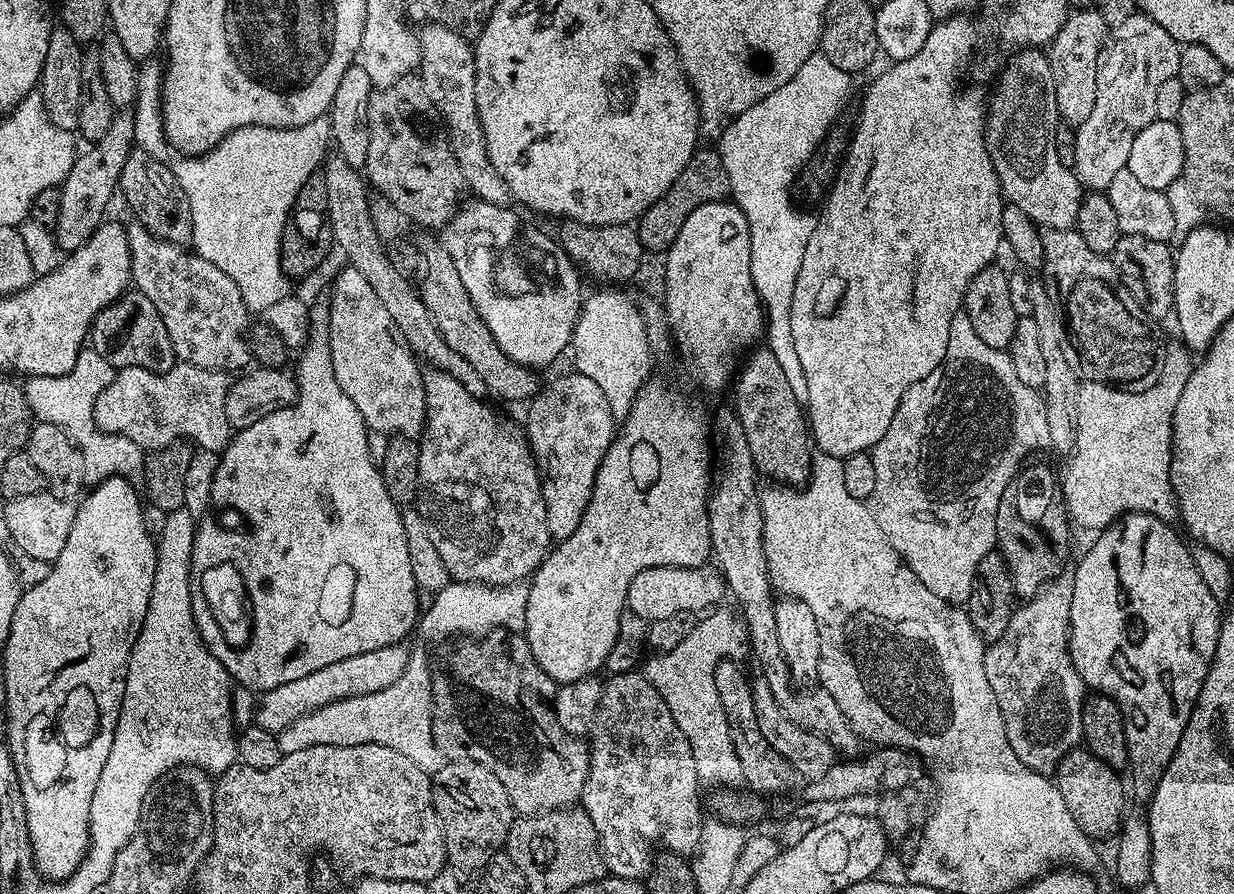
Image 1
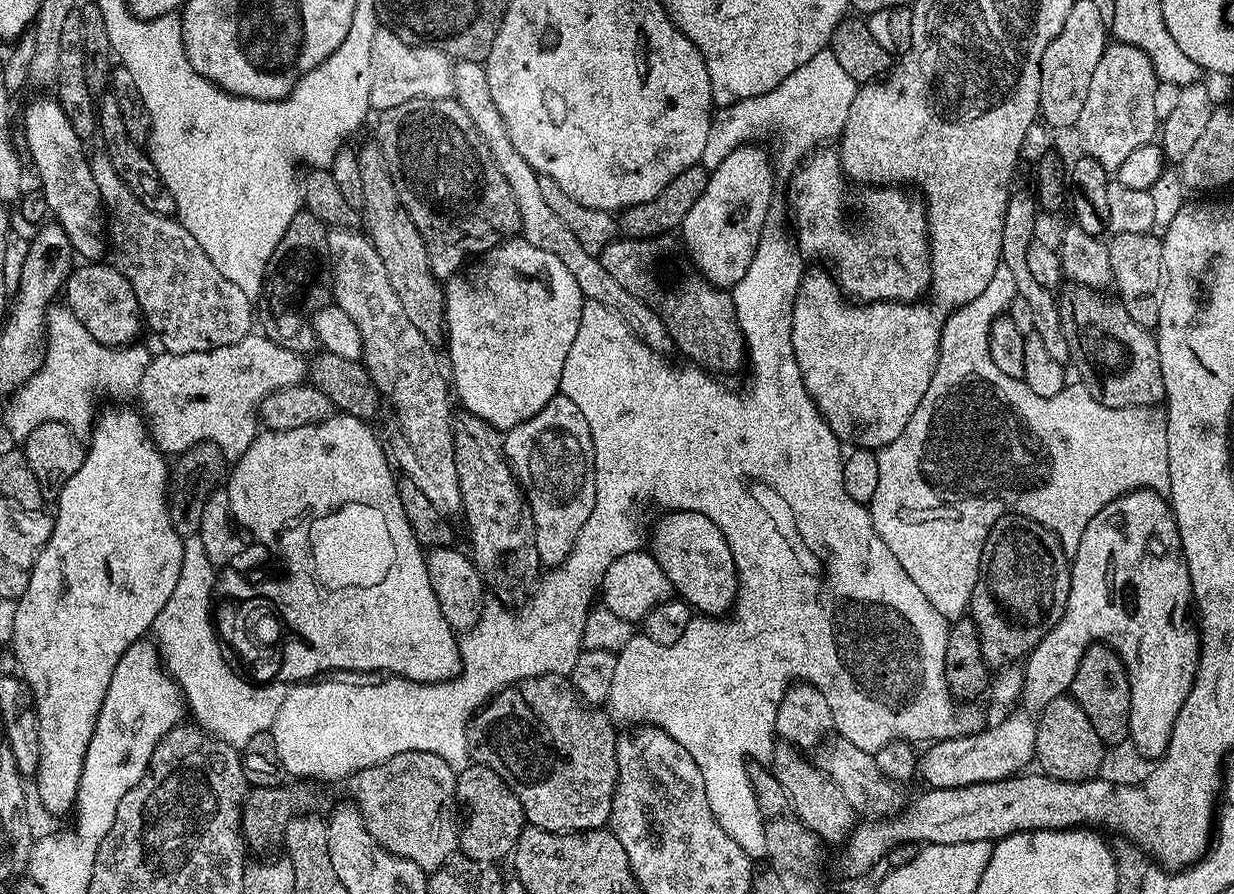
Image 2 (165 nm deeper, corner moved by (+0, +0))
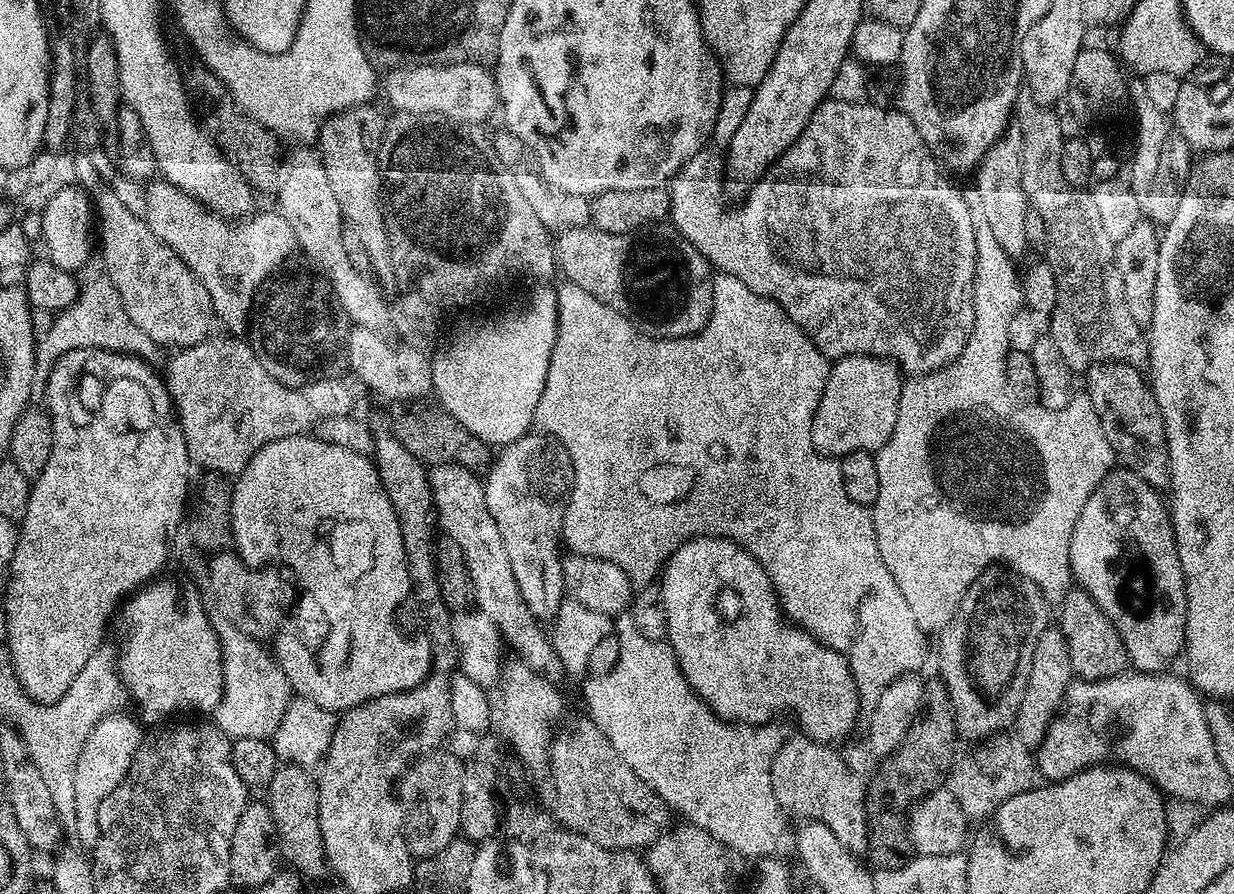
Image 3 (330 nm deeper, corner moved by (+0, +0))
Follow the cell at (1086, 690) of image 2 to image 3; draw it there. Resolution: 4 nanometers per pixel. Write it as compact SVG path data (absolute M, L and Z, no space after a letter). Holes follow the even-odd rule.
M1079 586L1069 587L1062 601L1058 627L1066 638L1073 677L1081 680L1106 680L1119 676L1129 667L1128 651L1110 617L1094 602L1089 592Z

